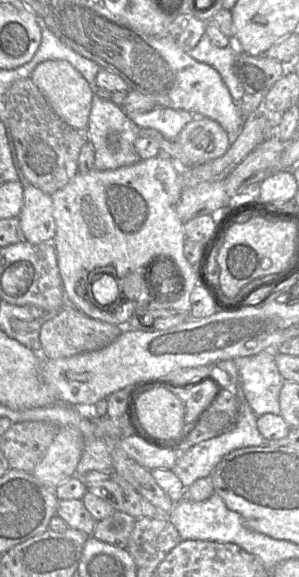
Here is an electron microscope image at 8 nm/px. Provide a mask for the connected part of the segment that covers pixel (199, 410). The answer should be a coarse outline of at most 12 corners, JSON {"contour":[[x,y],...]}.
{"contour":[[212,382],[176,389],[185,404],[184,422],[194,422],[222,389]]}

